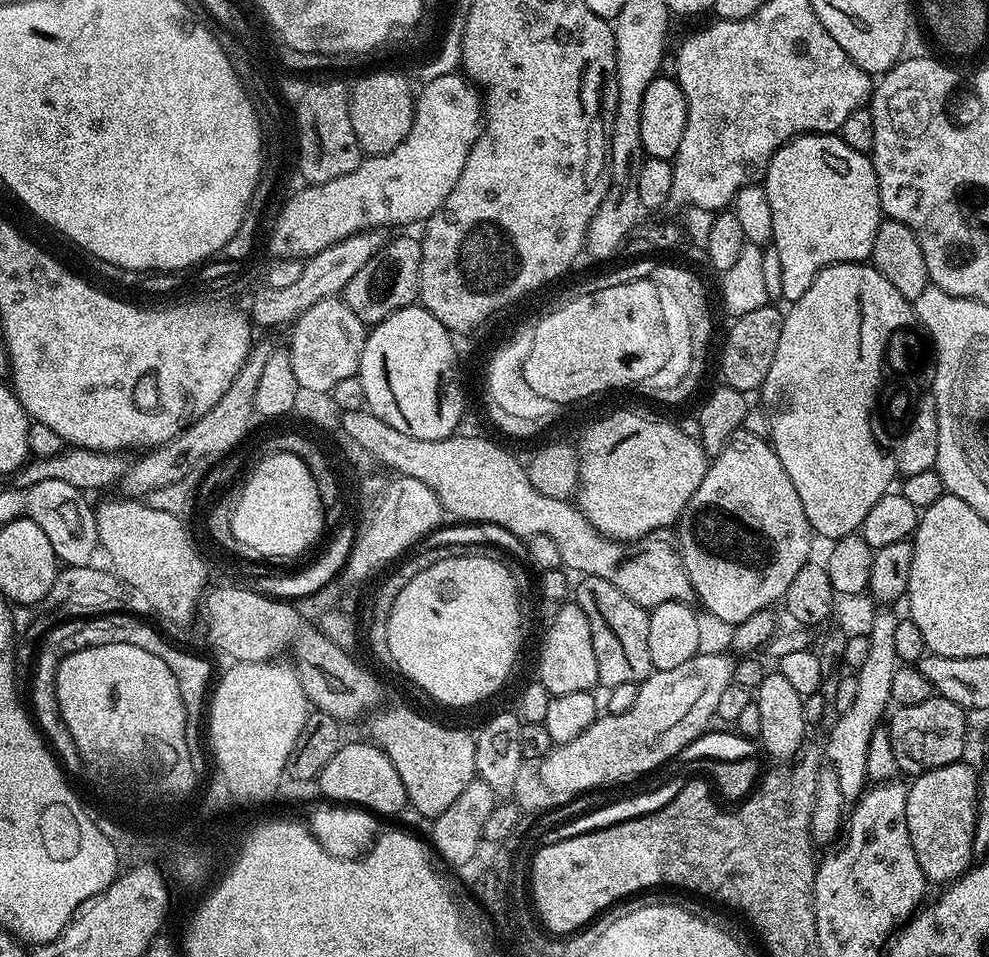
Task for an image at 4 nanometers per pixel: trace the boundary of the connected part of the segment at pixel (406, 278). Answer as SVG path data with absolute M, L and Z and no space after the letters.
M400 236L396 241L385 243L379 252L346 282L342 299L358 314L365 326L381 324L387 316L417 303L420 295L420 240Z

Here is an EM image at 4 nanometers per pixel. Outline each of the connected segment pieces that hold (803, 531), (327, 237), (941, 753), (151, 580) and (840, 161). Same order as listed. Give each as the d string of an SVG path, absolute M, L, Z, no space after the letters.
M743 430L735 432L724 449L711 457L698 490L694 490L678 521L679 528L680 557L696 591L696 600L714 619L727 626L746 622L750 614L783 601L790 582L794 582L794 574L809 563L814 541L806 510L802 510L802 498L798 498L798 490L794 490L794 482L790 482L790 474L786 474L771 443Z
M459 71L445 74L440 78L434 78L433 81L425 83L422 88L424 89L421 92L419 89L418 95L416 96L416 113L414 114L414 122L410 126L410 134L406 134L406 138L394 150L390 150L381 156L368 156L367 158L361 159L360 165L354 170L350 170L350 174L342 174L342 178L334 178L330 182L322 182L321 184L308 184L304 186L304 189L297 196L292 196L285 202L284 209L276 216L276 225L272 228L272 237L268 240L268 248L273 252L273 257L305 261L309 256L326 250L326 246L334 246L334 242L342 242L359 232L388 230L391 224L418 223L417 225L419 225L421 222L427 222L439 210L442 202L446 202L450 190L454 190L454 182L458 182L458 178L461 177L462 168L466 166L466 160L470 154L470 150L474 146L476 139L480 136L480 129L486 119L486 108L482 103L481 89Z
M933 694L926 702L918 702L918 706L899 706L895 711L887 717L886 727L901 773L909 772L909 777L915 778L938 766L950 766L965 759L969 719L965 709Z
M117 499L104 500L94 508L99 547L103 555L108 555L111 571L133 593L141 592L158 615L176 624L186 623L201 607L209 587L210 568L204 565L184 520L165 510L152 509L143 499Z
M801 134L788 140L772 155L768 163L768 171L762 177L762 187L766 190L766 198L770 198L770 214L774 214L774 230L772 231L771 247L776 248L776 260L780 263L780 292L788 302L802 298L806 290L814 282L814 278L823 268L832 264L855 264L864 262L871 257L874 246L874 234L878 234L878 226L882 219L880 211L880 195L878 194L878 178L871 159L865 153L846 146L846 142L836 134Z

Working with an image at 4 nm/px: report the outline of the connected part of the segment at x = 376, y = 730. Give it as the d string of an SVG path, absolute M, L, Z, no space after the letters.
M400 706L394 712L377 714L370 719L370 722L372 728L366 734L367 739L381 748L390 758L390 762L394 762L394 770L398 770L398 778L402 778L402 786L406 786L408 804L416 807L422 815L428 816L427 818L435 818L438 814L442 814L442 810L449 808L454 798L458 798L458 794L462 794L462 790L466 790L466 786L470 786L470 782L477 779L476 736L472 732L468 733L464 726L457 726L453 732L445 731L442 727L432 727L432 722L427 724L419 718L415 707L406 708L406 706Z

